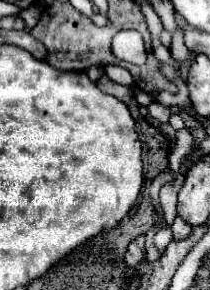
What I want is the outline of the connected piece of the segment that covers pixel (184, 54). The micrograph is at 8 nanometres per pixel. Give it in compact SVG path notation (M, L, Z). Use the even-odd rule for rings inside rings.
M181 29L172 36L170 53L171 57L180 64L189 64L193 60L191 52L184 44L184 34Z

